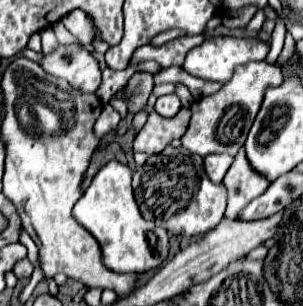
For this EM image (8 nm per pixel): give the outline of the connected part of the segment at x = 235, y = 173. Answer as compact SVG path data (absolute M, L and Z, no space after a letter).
M241 147L241 151L235 155L235 161L229 167L223 183L229 189L229 201L225 211L229 219L237 219L241 207L259 197L269 187L269 181L263 175L257 175L253 167L249 167L249 159L245 159L245 147Z

